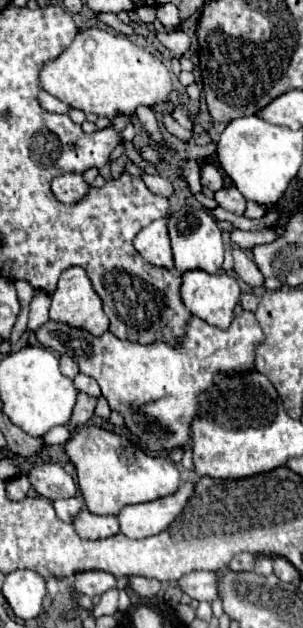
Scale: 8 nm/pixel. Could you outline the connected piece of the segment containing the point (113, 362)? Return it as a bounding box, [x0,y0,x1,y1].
[36,311,264,455]

